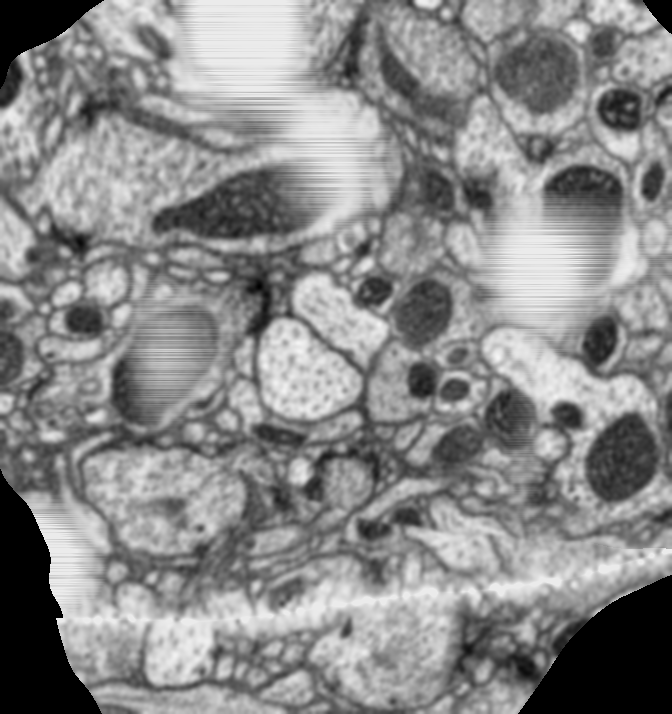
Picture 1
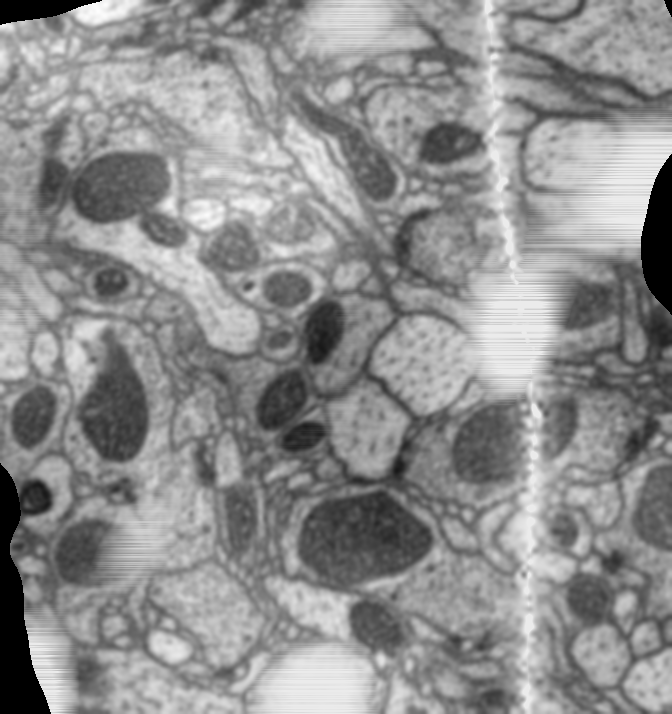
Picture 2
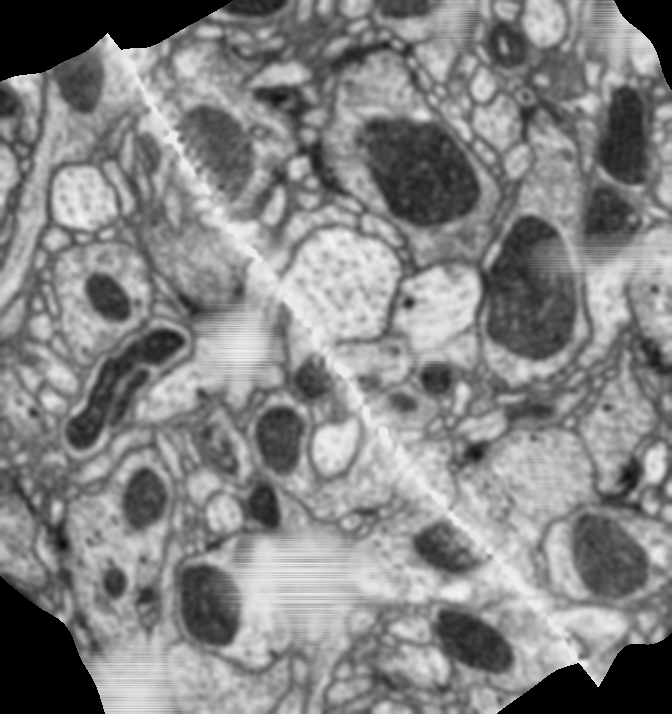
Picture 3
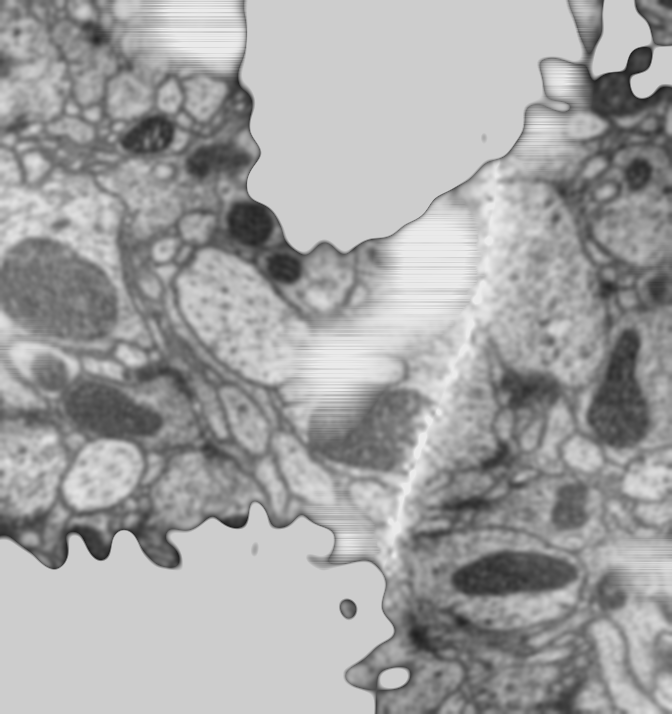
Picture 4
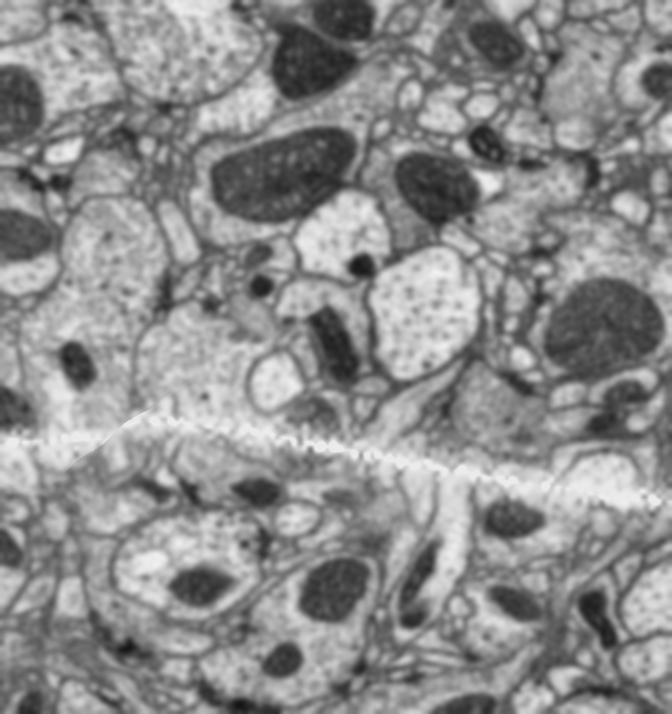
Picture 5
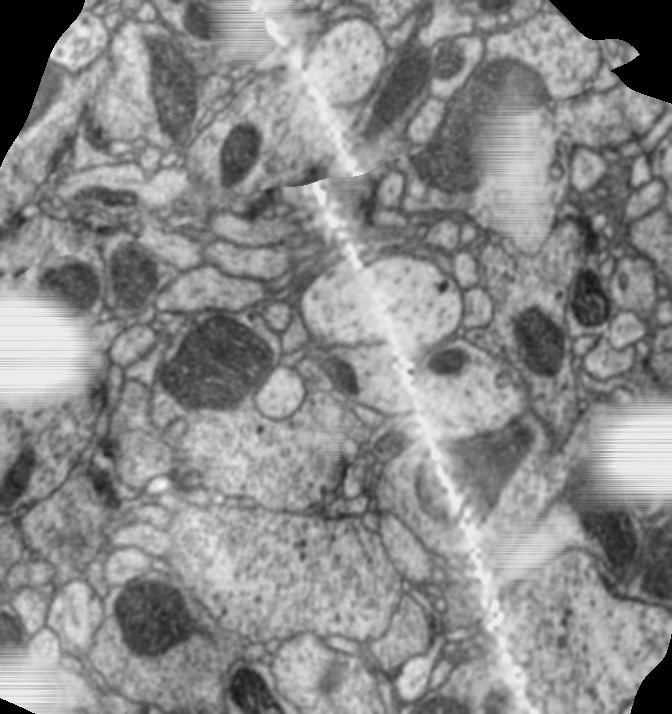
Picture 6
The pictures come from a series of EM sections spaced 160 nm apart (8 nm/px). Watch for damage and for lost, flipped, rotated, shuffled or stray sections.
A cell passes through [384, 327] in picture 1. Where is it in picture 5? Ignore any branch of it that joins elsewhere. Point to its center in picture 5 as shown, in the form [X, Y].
[346, 238]

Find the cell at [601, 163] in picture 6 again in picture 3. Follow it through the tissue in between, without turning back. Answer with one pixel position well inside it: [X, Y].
[273, 76]

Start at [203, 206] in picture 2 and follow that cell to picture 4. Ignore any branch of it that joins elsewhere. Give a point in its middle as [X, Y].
[370, 499]

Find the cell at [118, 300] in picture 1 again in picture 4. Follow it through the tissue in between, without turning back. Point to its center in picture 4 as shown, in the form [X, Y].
[203, 97]

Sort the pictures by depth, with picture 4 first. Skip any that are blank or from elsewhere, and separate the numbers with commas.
4, 6, 5, 3, 2, 1

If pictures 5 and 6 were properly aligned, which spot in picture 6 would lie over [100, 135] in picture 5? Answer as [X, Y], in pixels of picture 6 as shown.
[440, 653]

